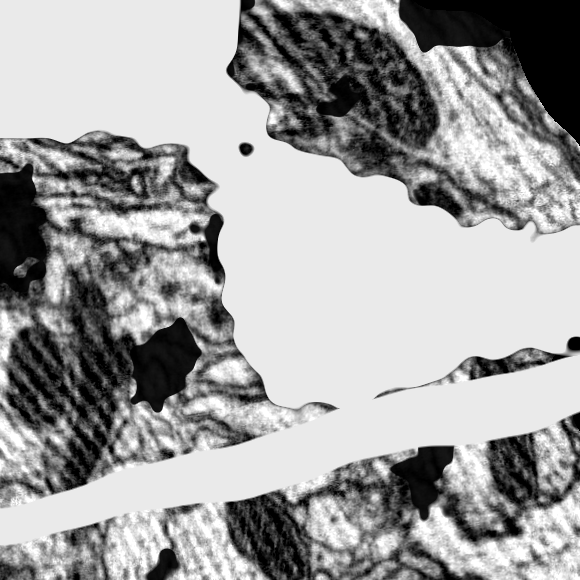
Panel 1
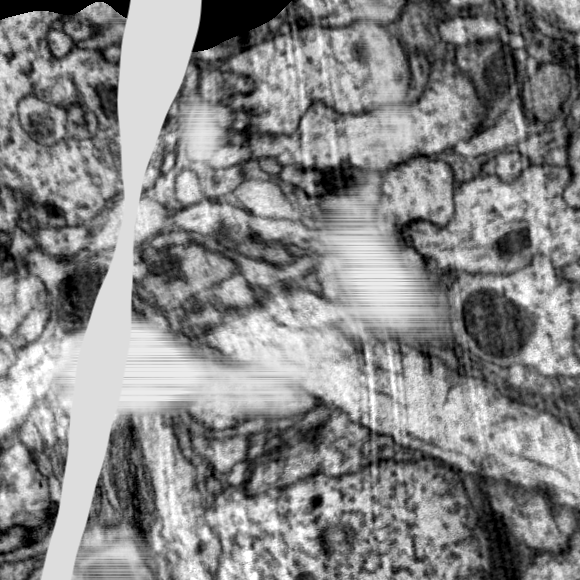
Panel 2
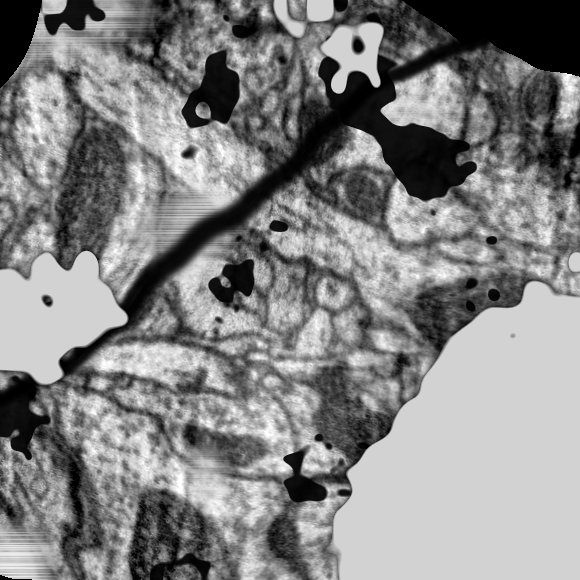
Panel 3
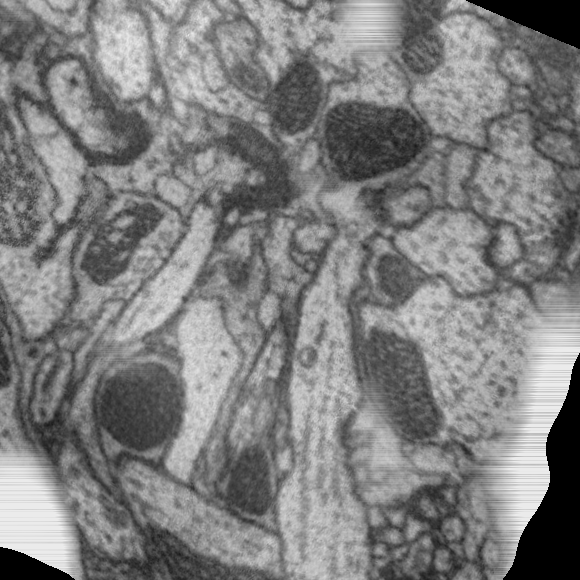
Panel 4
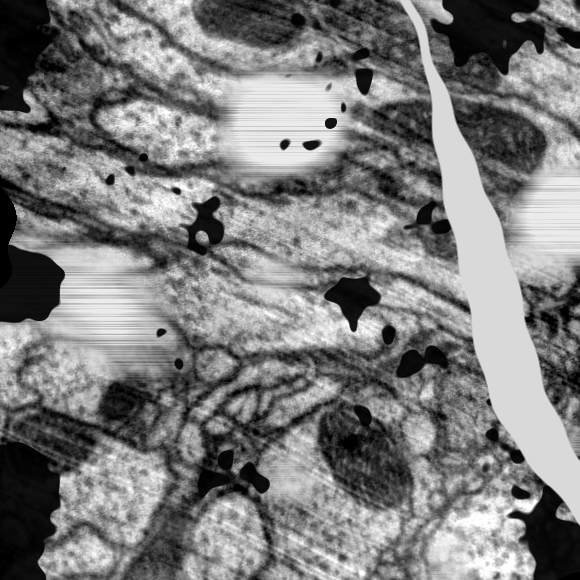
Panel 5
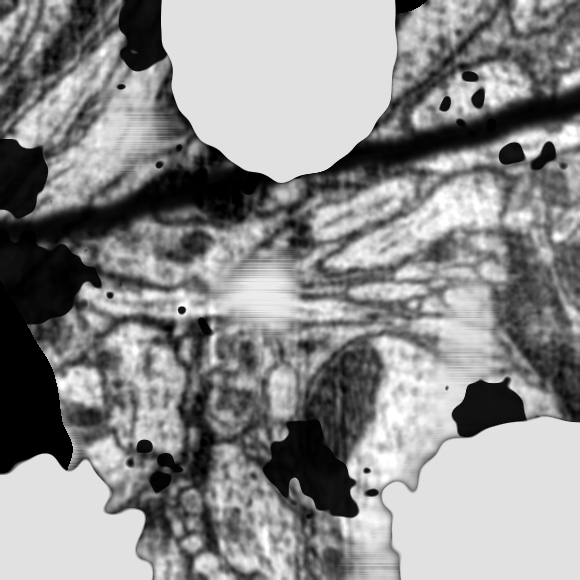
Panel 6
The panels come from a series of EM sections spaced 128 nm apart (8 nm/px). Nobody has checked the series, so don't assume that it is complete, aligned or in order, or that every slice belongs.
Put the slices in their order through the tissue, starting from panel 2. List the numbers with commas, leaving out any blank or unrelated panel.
2, 3, 4, 1, 6, 5

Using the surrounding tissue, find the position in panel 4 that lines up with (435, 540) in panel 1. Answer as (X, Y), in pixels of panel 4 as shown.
(338, 531)

